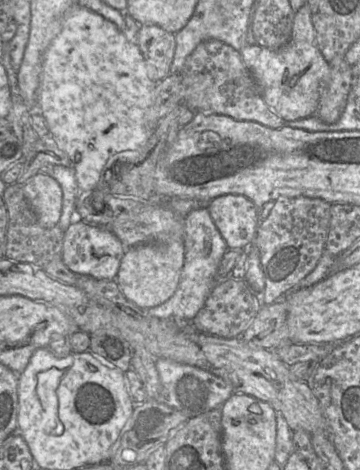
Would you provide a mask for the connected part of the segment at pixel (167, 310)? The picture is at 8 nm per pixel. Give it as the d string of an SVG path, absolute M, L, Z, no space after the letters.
M201 207L192 210L184 218L184 225L185 260L178 287L166 302L159 306L145 309L149 316L160 319L185 317L193 320L217 284L217 270L225 252L228 250L228 246L214 224L208 208Z

